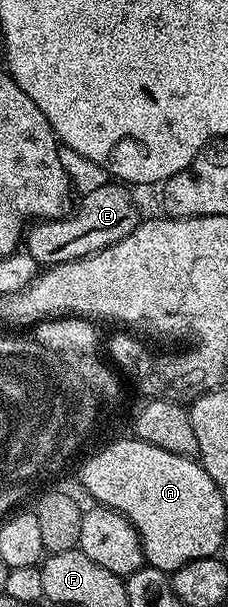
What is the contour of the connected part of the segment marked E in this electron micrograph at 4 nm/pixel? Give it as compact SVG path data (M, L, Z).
M120 184L97 188L95 192L83 195L81 202L84 203L81 206L79 203L67 218L37 221L33 225L36 227L33 230L31 227L26 234L28 255L39 262L41 267L47 268L55 266L57 262L69 262L96 254L102 248L130 236L130 232L134 232L134 228L140 225L142 213L136 207L135 200L123 189L127 190Z

